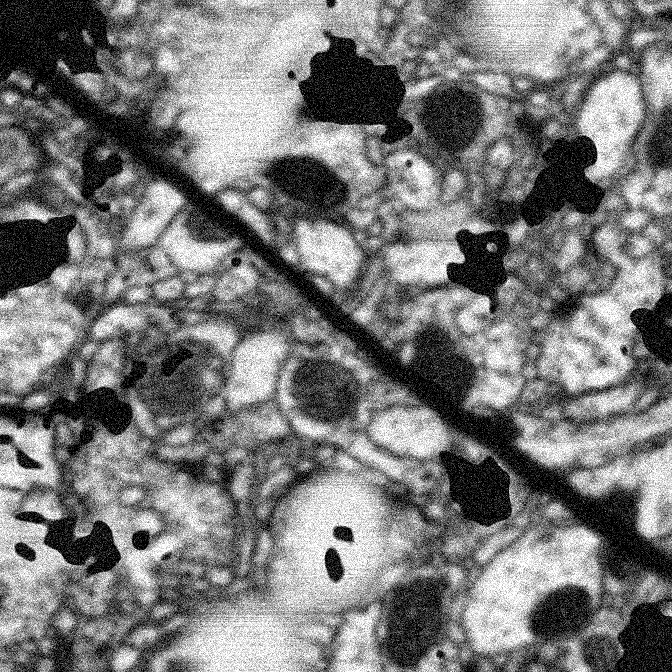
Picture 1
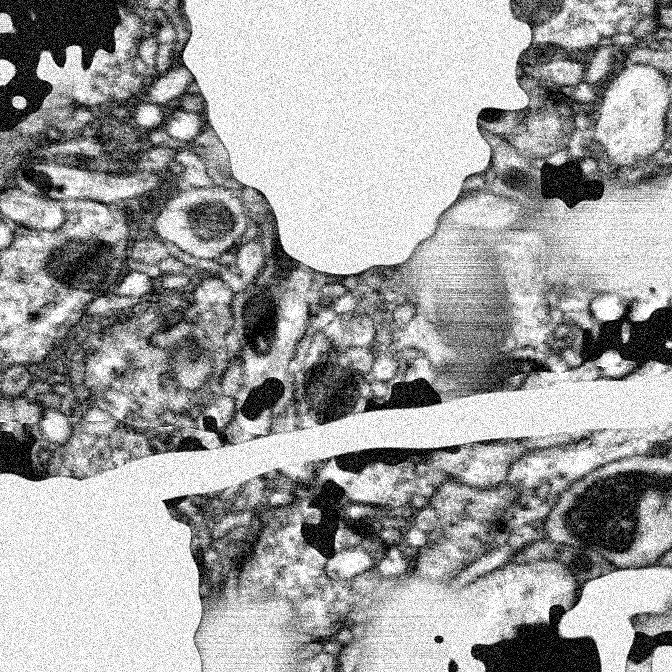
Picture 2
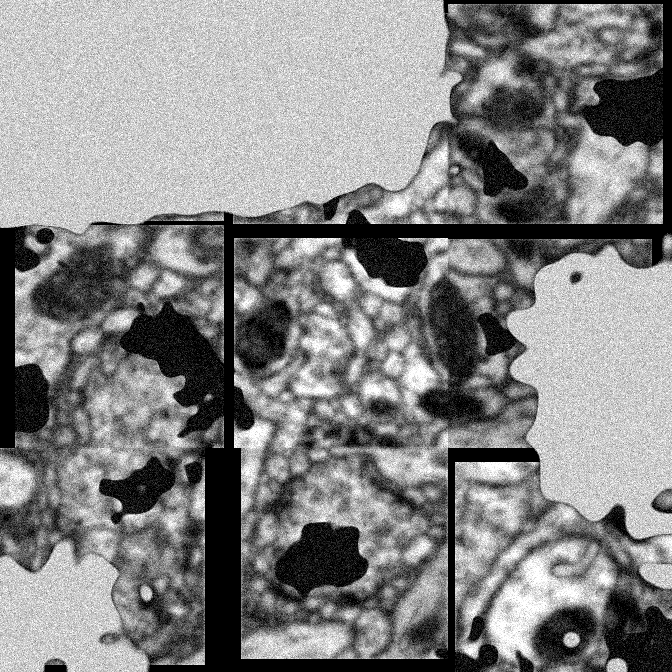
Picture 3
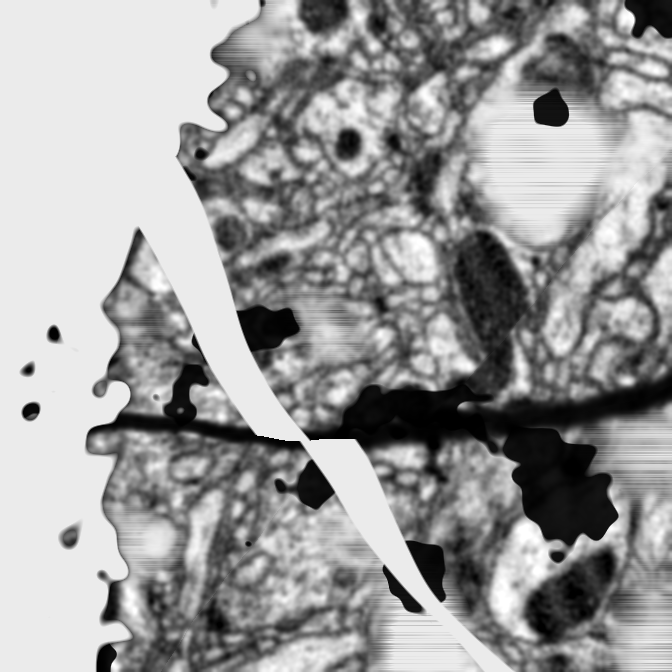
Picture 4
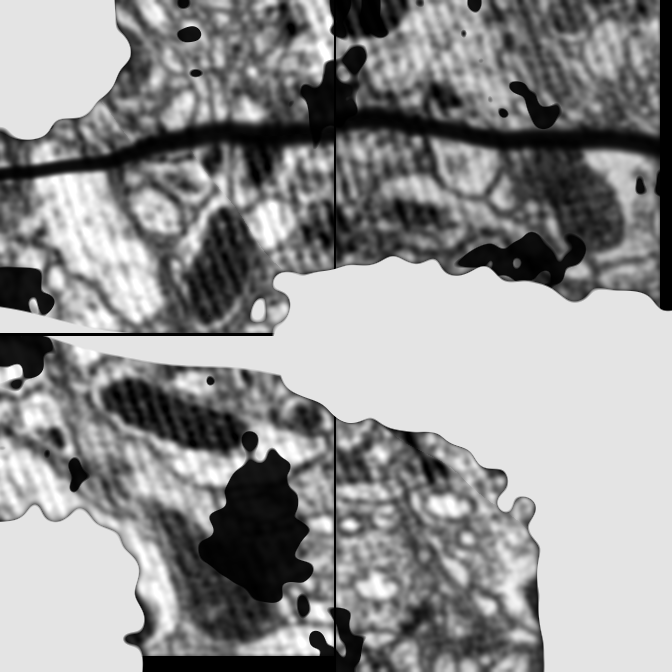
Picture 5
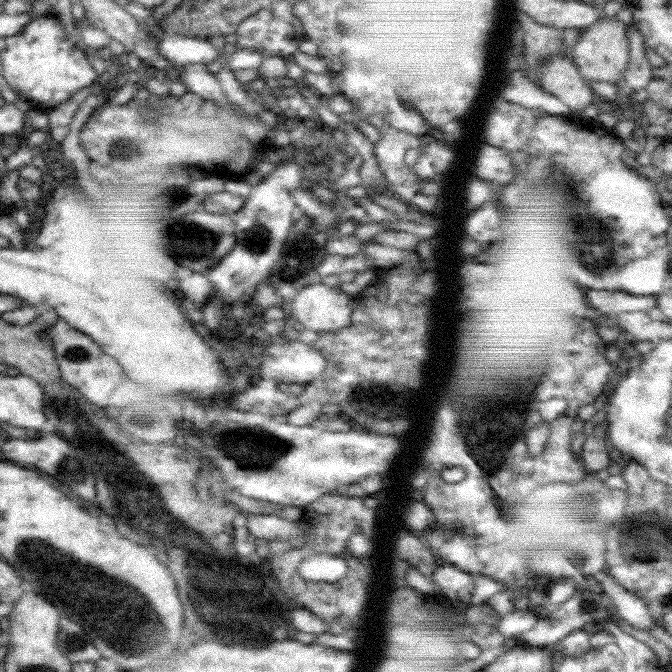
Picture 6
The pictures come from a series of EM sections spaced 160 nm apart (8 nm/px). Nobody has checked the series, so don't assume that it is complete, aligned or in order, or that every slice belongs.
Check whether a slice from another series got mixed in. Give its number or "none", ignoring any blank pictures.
none

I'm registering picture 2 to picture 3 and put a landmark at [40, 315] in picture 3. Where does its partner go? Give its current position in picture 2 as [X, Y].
[40, 283]

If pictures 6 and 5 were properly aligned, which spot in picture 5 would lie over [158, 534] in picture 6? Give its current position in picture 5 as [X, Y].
[143, 518]

